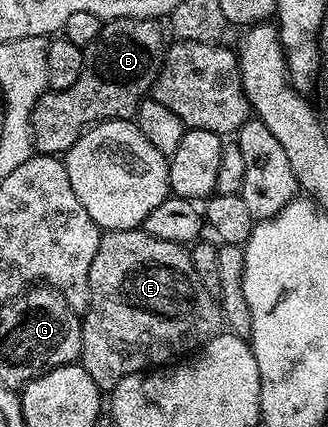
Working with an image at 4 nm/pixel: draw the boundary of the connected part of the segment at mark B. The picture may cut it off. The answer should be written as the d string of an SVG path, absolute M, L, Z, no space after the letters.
M112 19L107 21L94 42L84 47L80 80L72 88L43 94L30 117L30 132L39 154L65 155L78 137L91 126L109 118L133 119L142 99L151 93L162 66L164 45L159 23L152 19Z

